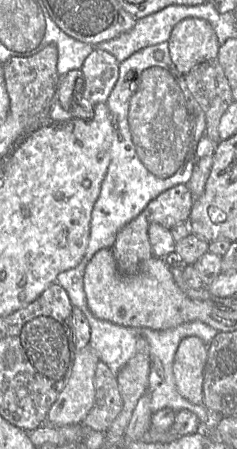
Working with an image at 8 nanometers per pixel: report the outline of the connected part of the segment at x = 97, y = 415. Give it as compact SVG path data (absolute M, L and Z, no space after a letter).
M99 361L94 377L95 401L92 409L82 421L86 428L106 433L123 407L117 376Z

